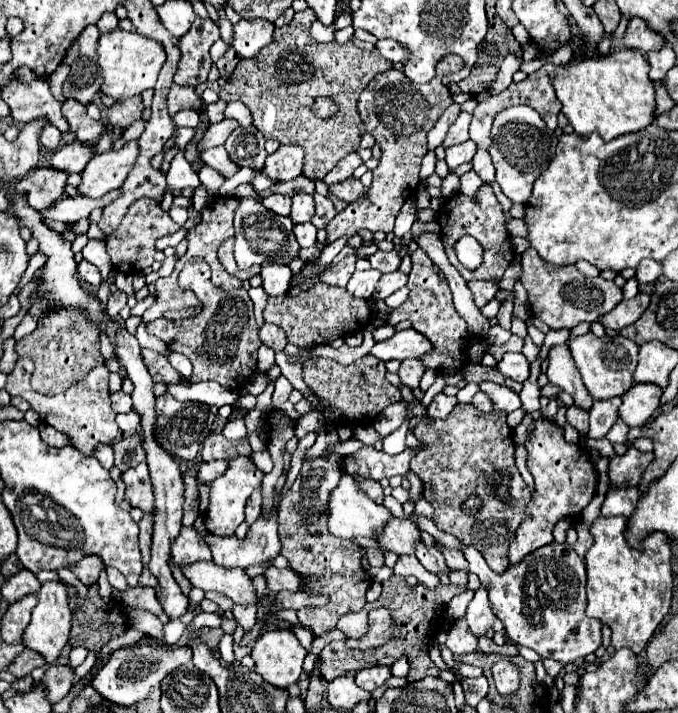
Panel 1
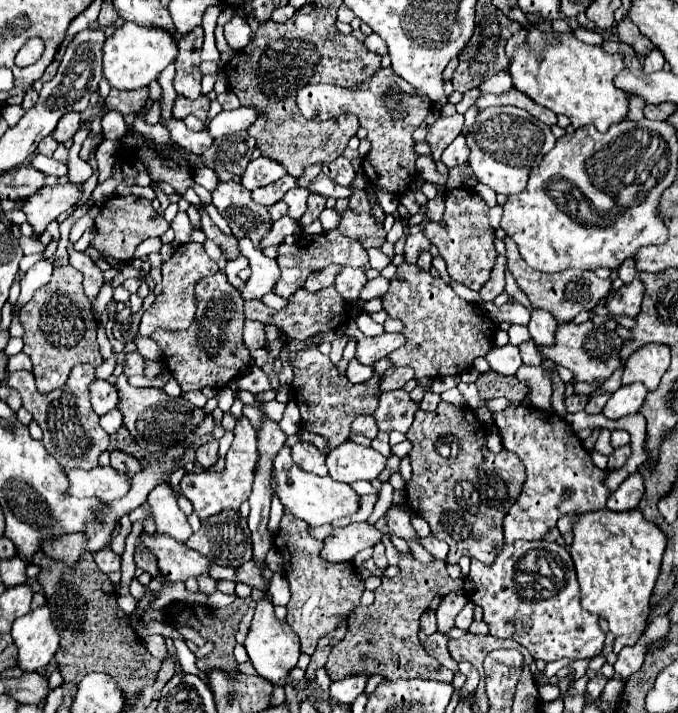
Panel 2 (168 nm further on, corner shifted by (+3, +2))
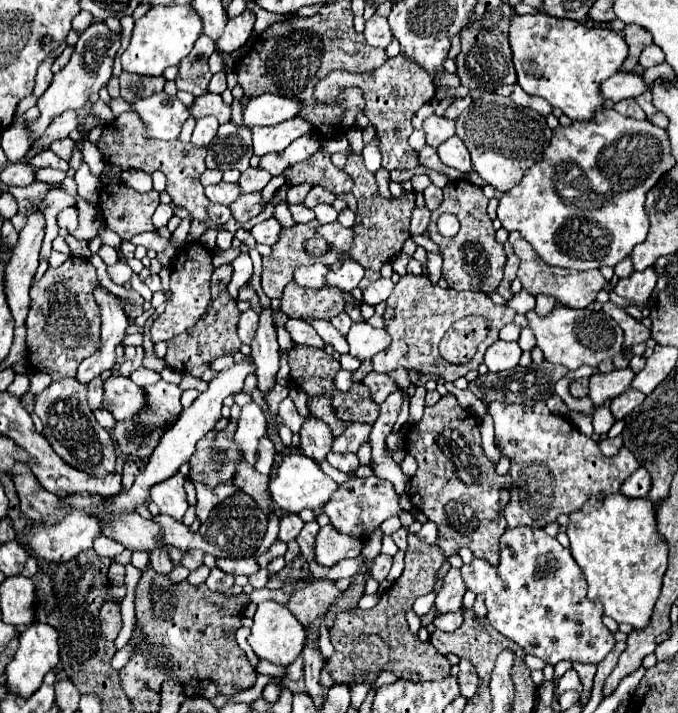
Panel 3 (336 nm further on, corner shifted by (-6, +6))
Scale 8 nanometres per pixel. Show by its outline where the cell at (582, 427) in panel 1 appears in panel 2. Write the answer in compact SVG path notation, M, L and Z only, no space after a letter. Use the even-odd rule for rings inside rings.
M571 394L571 396L567 396L565 398L565 406L567 406L567 412L569 414L575 414L575 412L581 412L581 410L585 410L585 406L587 406L587 400L589 400L589 396L583 396L583 394Z

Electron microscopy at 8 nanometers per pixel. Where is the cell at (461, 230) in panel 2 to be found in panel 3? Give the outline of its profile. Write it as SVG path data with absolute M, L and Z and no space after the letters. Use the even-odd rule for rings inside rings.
M452 180L444 186L444 200L442 204L432 212L432 220L428 226L428 236L434 244L440 248L440 256L444 260L442 264L442 278L448 282L454 290L474 290L474 292L496 292L496 288L502 282L504 264L506 264L506 252L500 242L496 242L492 228L492 220L486 214L488 198L482 194L482 188L466 182L466 180ZM440 214L454 214L460 222L460 230L452 238L444 238L436 230L436 220Z

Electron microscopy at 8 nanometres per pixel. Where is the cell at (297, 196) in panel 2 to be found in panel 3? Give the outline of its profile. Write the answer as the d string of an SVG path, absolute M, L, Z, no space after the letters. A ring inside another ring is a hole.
M296 184L296 186L290 186L288 192L286 192L286 202L288 202L288 204L302 204L310 188L312 188L312 186L308 186L308 184Z

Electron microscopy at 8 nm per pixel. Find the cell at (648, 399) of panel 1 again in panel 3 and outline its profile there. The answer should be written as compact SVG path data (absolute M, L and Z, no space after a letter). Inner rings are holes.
M628 390L628 392L624 392L624 394L620 394L620 396L616 396L614 400L612 400L612 404L610 404L610 410L612 410L612 416L616 418L616 420L622 420L622 418L626 418L636 406L640 406L642 402L644 402L644 394L642 392L638 392L638 390Z

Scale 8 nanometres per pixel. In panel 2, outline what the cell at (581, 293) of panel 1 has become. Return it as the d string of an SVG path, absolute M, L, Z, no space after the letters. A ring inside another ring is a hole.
M507 238L505 246L507 246L507 264L509 264L517 284L521 286L521 290L527 292L533 308L551 312L557 322L571 322L579 312L593 310L597 306L597 302L601 298L605 298L607 292L611 290L611 278L601 280L591 270L563 270L559 274L537 272L531 266L527 266L527 262L523 262L519 248L515 246L513 240Z

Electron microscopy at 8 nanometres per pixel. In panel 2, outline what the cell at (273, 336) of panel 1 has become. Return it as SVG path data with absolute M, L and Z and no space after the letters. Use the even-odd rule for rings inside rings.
M245 320L245 330L243 330L243 342L249 350L257 350L263 348L267 344L267 334L265 334L265 326L263 322L253 322L253 320Z

